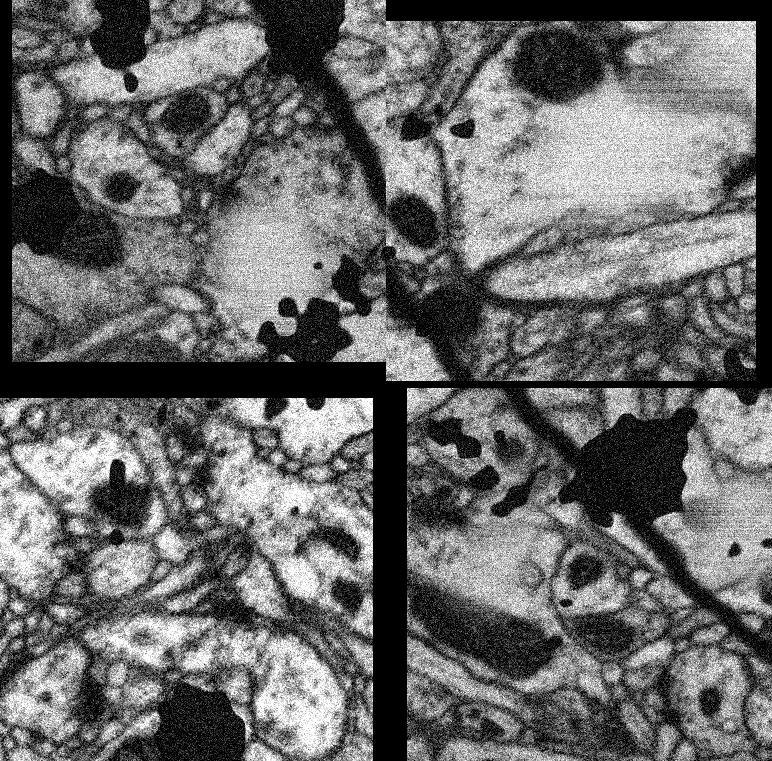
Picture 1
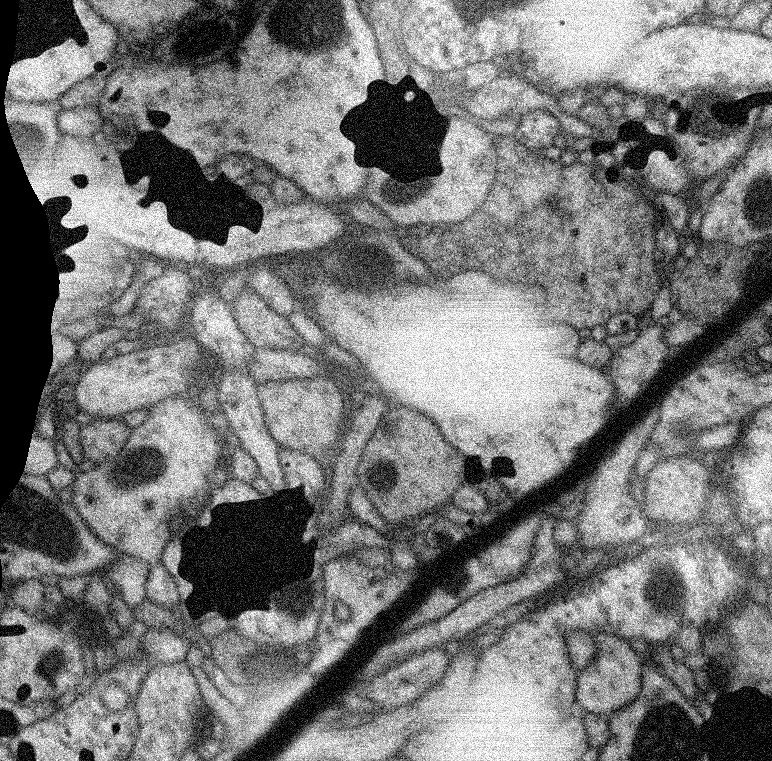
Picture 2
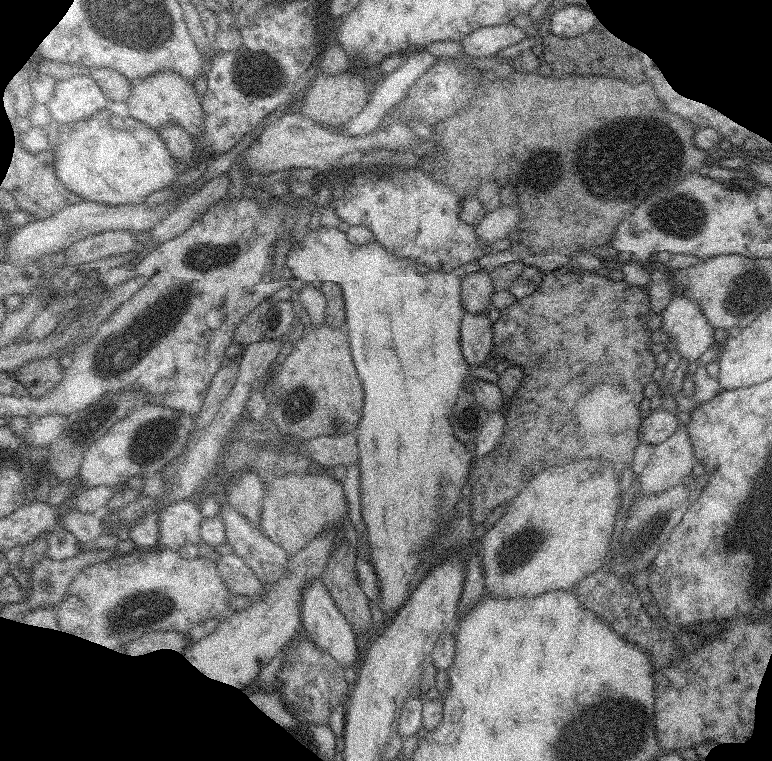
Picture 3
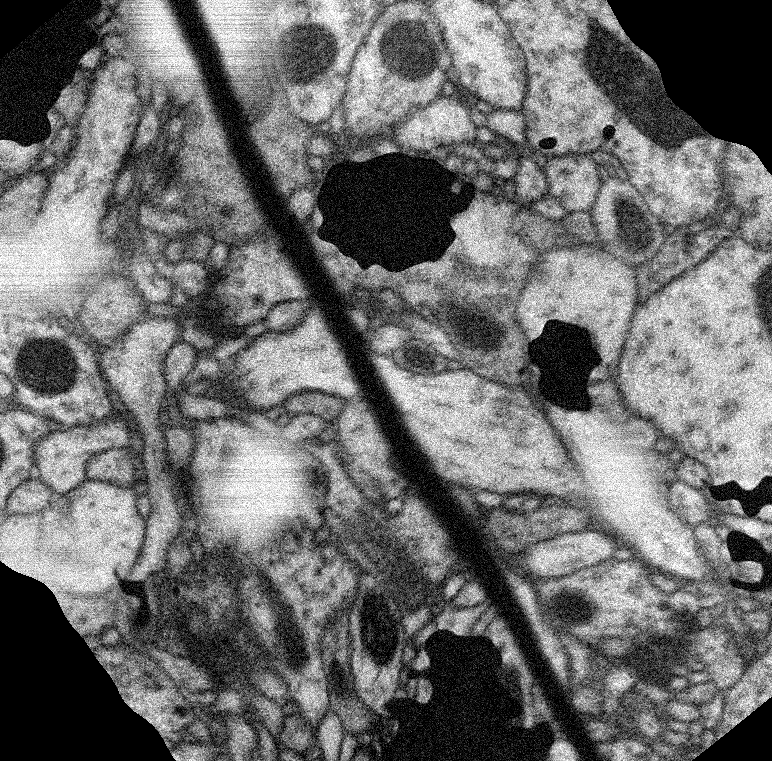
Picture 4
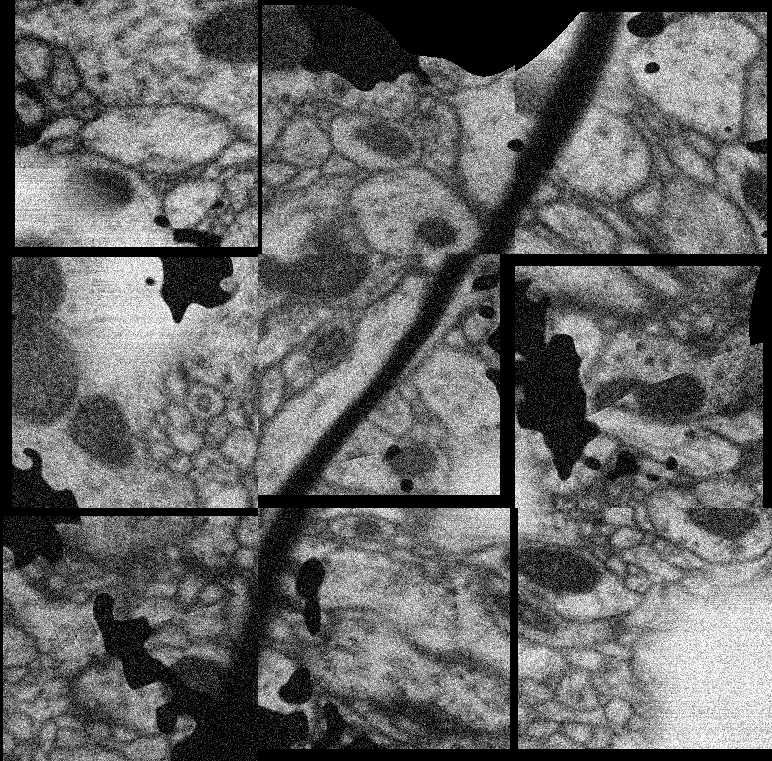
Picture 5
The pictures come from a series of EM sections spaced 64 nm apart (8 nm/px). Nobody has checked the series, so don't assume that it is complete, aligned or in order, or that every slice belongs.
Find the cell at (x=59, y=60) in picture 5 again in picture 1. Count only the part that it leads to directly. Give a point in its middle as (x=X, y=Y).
(x=188, y=7)

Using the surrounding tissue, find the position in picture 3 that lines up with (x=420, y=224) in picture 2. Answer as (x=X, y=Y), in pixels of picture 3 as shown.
(x=504, y=514)

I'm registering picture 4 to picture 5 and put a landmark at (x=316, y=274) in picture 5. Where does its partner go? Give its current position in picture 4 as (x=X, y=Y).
(x=465, y=315)

